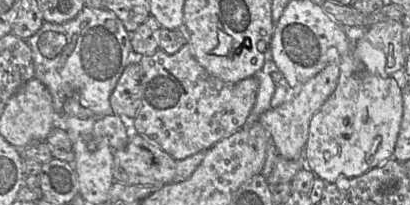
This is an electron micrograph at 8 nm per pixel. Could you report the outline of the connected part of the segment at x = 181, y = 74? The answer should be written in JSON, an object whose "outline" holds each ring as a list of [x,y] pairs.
{"outline":[[[187,43],[172,55],[159,49],[152,55],[140,56],[138,62],[141,66],[141,107],[133,123],[133,132],[157,145],[176,161],[209,150],[246,124],[259,87],[255,77],[237,83],[224,82],[196,61]]]}

